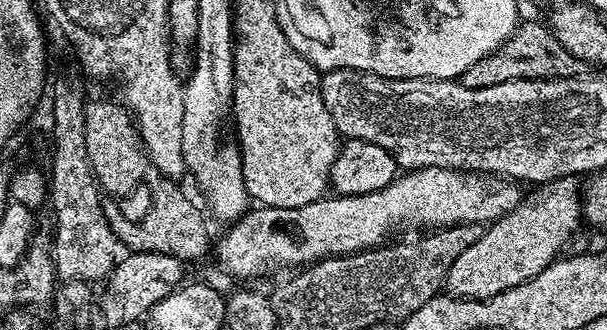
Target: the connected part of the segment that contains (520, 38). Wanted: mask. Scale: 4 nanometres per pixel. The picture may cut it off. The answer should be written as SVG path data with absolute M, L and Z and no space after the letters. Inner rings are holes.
M520 23L499 48L493 50L485 58L461 77L461 83L470 88L484 88L485 86L501 86L501 82L514 80L559 80L562 76L579 76L581 62L557 38L550 27L543 24Z

